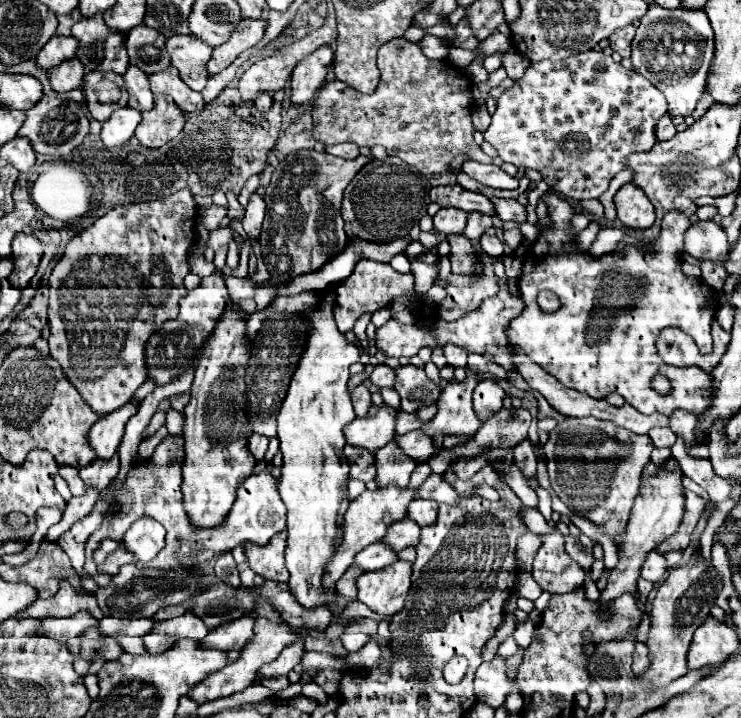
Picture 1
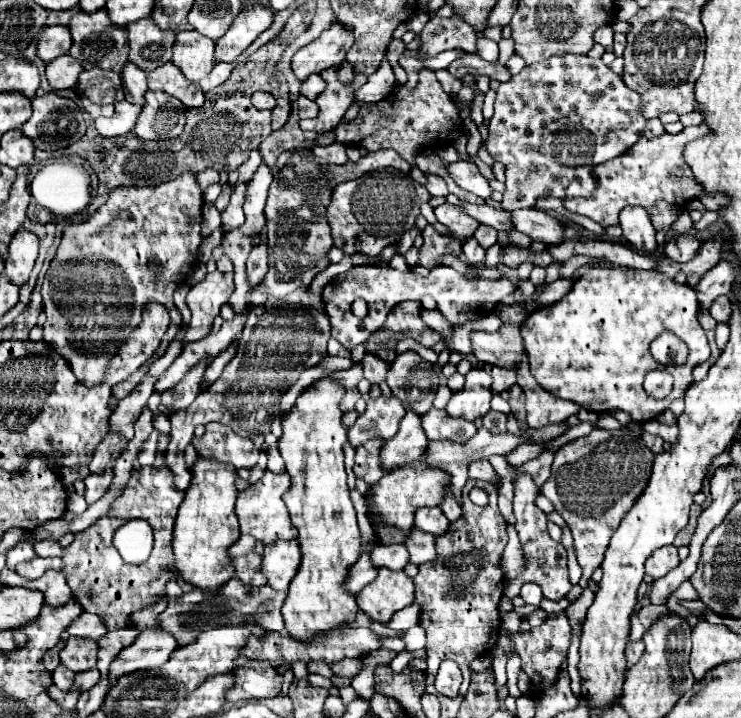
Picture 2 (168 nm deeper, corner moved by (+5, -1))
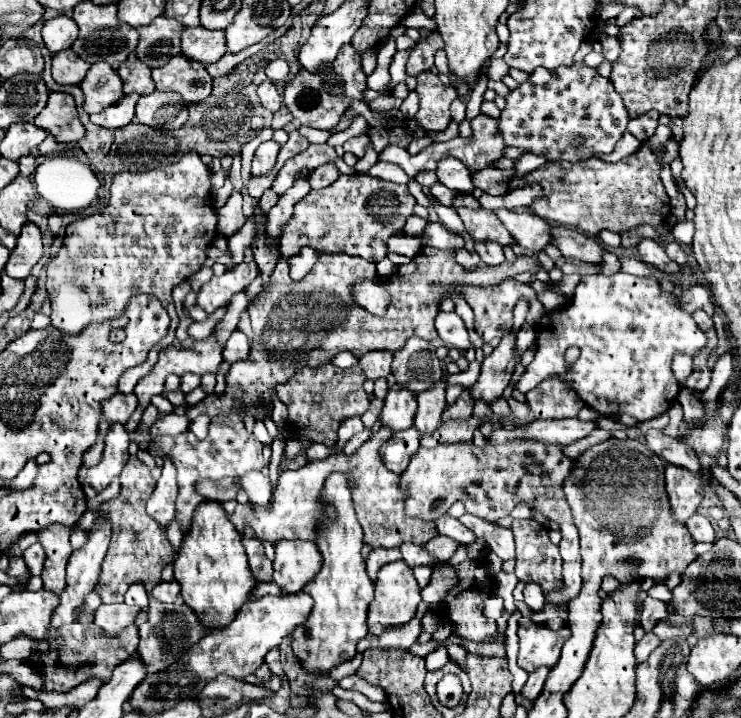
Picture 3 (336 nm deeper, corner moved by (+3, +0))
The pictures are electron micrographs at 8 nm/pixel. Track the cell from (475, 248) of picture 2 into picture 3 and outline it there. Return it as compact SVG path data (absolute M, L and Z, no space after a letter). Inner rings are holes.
M460 248L456 250L456 262L464 268L474 268L480 264L480 256L476 252L468 252L466 248Z

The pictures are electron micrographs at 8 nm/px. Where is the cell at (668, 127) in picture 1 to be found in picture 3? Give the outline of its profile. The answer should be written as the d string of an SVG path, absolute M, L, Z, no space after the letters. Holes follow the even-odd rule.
M646 112L628 124L628 132L634 134L640 142L646 142L658 126L658 118L660 118L658 112Z

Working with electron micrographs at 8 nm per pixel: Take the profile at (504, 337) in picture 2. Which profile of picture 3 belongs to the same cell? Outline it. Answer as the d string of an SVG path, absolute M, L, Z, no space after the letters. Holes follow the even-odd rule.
M438 312L435 318L435 328L446 346L452 346L458 350L472 348L468 328L456 312Z

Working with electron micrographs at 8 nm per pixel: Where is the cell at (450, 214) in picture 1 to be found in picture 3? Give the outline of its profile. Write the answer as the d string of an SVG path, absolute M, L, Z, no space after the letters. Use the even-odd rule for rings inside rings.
M456 208L458 216L462 218L466 232L476 240L494 240L502 246L506 244L514 244L510 232L506 232L506 228L502 228L502 222L490 212L490 210L472 210L472 208Z

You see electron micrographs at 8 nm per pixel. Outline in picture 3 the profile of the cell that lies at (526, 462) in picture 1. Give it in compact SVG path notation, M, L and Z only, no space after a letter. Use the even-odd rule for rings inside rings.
M514 520L512 532L516 538L516 576L520 582L536 582L542 586L544 594L562 590L562 558L558 546L550 542L548 530L536 520Z

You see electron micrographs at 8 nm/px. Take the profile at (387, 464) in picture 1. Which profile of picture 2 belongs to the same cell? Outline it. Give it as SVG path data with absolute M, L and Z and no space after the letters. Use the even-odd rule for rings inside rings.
M408 411L400 423L400 431L392 441L386 441L382 447L382 465L386 469L394 469L402 463L420 459L420 453L424 453L428 445L428 439L424 435L420 415L416 411Z

